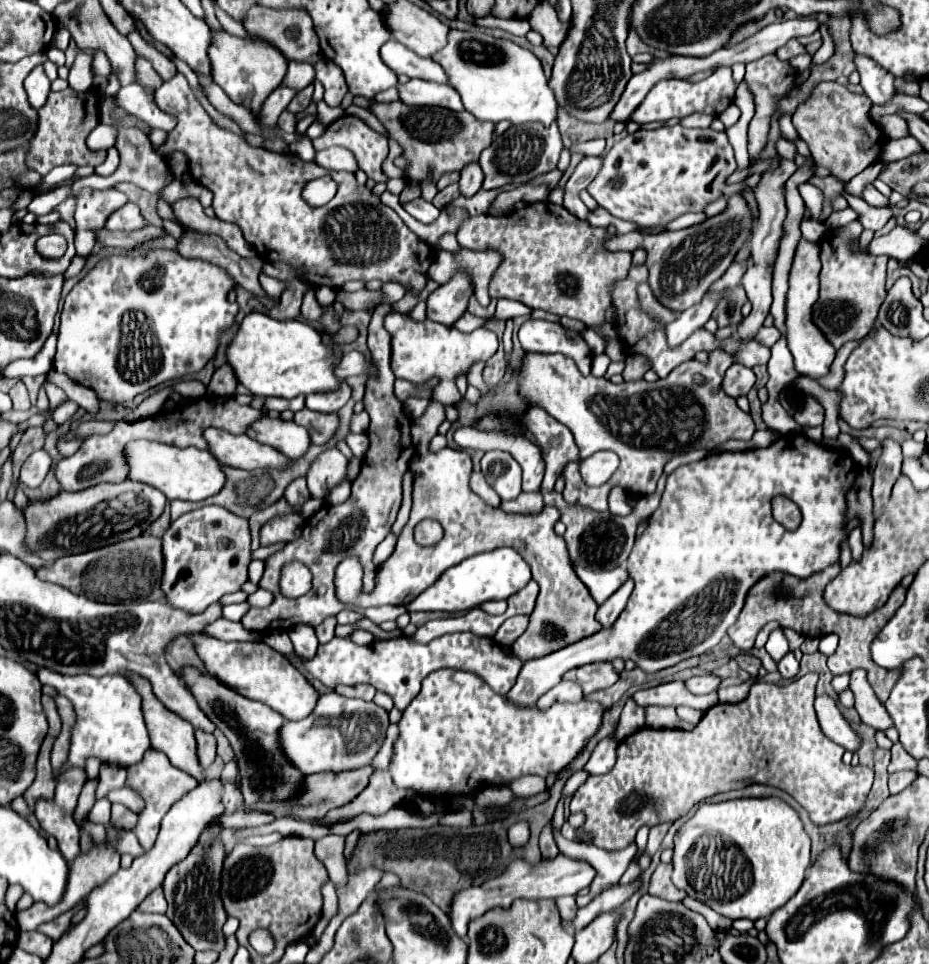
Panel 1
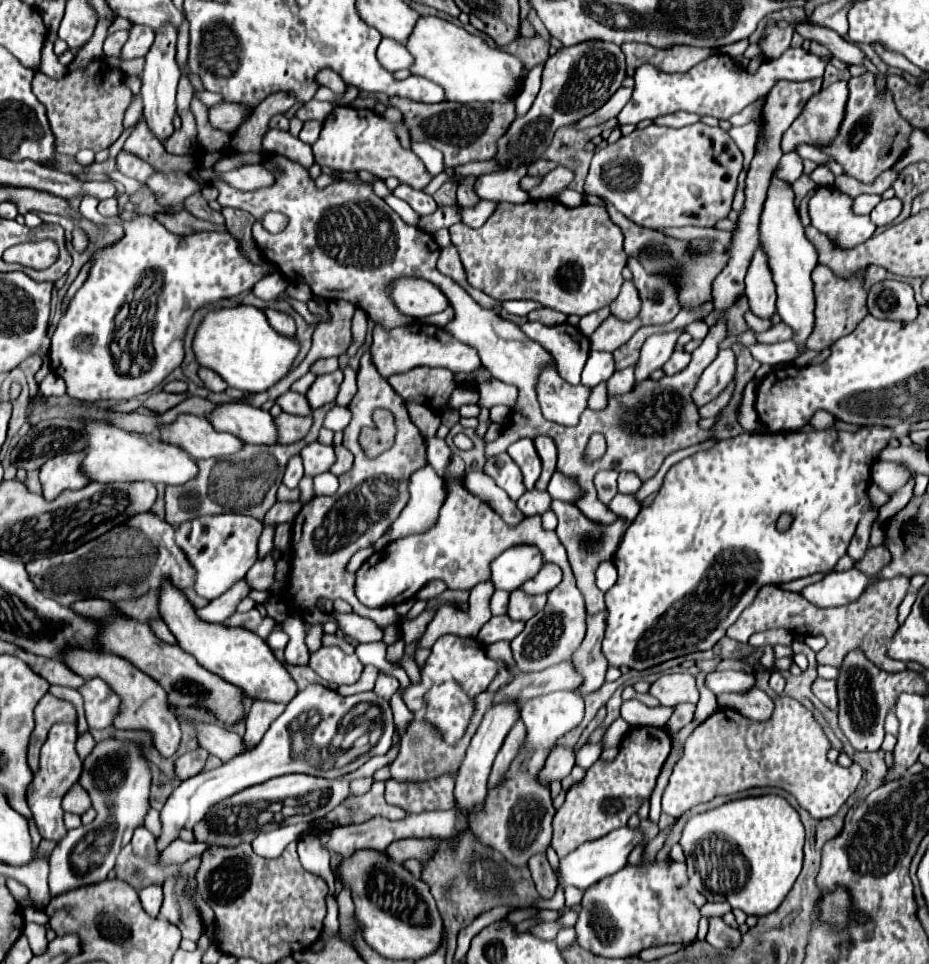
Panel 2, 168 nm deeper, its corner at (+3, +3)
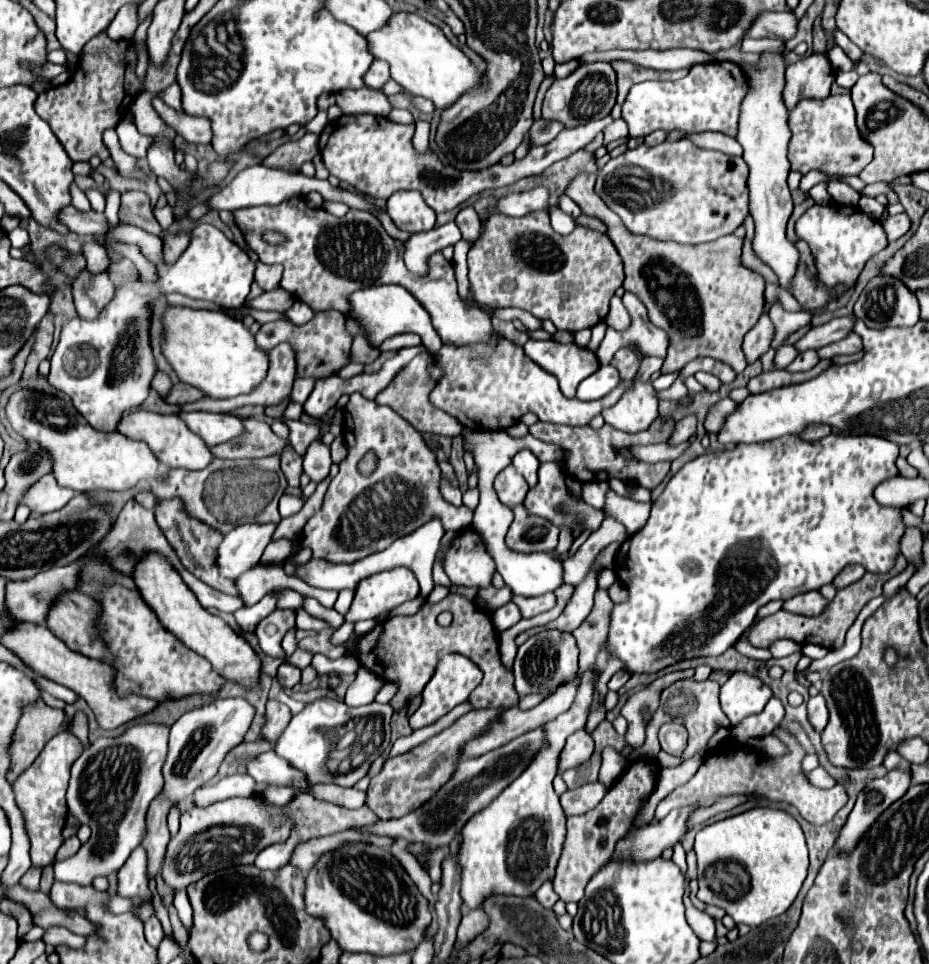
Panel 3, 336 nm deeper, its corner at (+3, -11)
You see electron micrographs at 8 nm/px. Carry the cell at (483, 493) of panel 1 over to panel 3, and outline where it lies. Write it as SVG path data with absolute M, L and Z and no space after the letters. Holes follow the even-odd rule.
M514 508L514 520L506 534L506 546L516 552L550 552L558 544L558 528L540 516L528 516L526 508Z

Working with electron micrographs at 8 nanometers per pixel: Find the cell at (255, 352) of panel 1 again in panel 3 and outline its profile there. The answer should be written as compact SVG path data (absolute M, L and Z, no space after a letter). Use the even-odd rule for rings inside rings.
M172 306L164 314L162 352L182 382L200 388L210 398L234 398L234 396L252 392L252 388L258 388L264 382L264 376L268 374L268 362L270 362L268 354L256 346L256 338L244 322L234 320L226 316L224 312L192 310L192 308L180 308L180 306Z

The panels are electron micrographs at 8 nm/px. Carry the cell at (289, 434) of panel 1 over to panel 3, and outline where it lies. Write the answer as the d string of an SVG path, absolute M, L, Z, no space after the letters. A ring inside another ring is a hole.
M180 412L180 418L186 426L198 434L208 446L228 442L244 434L244 424L238 416L232 414L214 414L214 412Z

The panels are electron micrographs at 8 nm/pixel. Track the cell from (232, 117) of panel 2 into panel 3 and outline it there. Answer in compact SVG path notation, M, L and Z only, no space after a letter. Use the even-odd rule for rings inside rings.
M158 96L152 98L152 106L164 118L164 122L170 128L174 128L176 132L180 132L188 142L194 142L194 144L210 144L212 142L212 126L210 126L208 118L178 114L170 106L166 106Z

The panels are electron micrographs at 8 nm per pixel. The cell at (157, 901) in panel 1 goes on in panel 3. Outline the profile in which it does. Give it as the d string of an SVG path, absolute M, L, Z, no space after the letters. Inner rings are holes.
M152 916L152 920L146 920L146 922L144 922L144 934L146 934L146 940L148 940L154 948L158 948L160 940L164 938L164 930L162 930L162 924L160 924L160 920L158 920L156 916Z

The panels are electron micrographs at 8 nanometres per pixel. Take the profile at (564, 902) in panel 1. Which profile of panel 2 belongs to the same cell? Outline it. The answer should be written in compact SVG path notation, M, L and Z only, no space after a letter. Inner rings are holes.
M540 854L536 858L532 858L532 862L528 864L530 872L532 872L532 880L536 884L536 890L542 898L552 898L556 892L556 874L552 870L552 866L546 860L546 854Z

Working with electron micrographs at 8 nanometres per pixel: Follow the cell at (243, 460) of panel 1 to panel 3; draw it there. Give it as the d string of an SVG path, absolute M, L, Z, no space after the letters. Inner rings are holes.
M138 410L138 412L132 412L130 416L120 420L118 432L122 432L128 438L146 442L150 446L150 450L156 454L156 458L160 458L160 462L168 468L202 470L214 460L208 444L204 444L204 440L200 440L200 436L196 436L192 430L188 430L184 420L180 420L178 414L166 416L166 414L154 414L154 412Z

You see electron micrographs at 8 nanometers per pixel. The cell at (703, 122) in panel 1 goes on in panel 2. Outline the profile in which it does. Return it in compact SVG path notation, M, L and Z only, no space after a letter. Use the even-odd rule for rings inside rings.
M676 112L676 114L658 116L658 118L654 120L654 124L680 128L680 126L688 126L688 124L694 124L694 122L698 122L698 120L700 120L700 116L696 116L696 114L688 114L688 112Z

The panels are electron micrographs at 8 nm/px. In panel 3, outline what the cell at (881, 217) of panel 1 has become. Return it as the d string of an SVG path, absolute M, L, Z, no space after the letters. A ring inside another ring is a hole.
M902 212L902 214L896 214L896 216L888 216L884 222L882 222L882 228L888 236L888 240L898 240L902 234L908 232L910 228L910 218Z

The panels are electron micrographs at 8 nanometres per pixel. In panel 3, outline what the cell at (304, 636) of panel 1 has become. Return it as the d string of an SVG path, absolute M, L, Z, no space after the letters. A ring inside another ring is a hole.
M284 662L280 668L278 668L278 680L286 686L286 688L294 688L300 684L300 668Z

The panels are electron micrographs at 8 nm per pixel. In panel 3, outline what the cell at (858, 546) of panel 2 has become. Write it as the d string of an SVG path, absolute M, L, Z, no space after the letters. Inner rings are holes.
M850 564L850 566L846 566L846 568L836 576L834 584L836 584L836 588L844 588L844 586L860 580L860 578L864 576L864 572L866 572L866 570L864 570L860 564Z

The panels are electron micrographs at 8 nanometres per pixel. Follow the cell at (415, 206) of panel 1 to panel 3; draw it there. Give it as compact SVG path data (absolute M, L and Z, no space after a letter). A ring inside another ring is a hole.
M402 190L390 196L386 202L386 210L396 226L408 232L432 230L436 222L436 214L432 212L432 208L422 200L420 192L414 190Z

